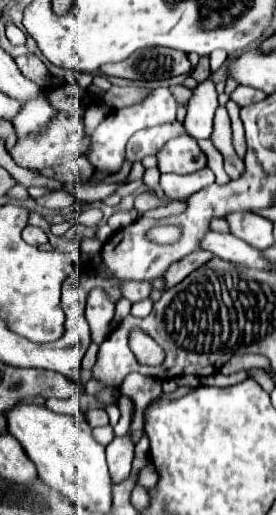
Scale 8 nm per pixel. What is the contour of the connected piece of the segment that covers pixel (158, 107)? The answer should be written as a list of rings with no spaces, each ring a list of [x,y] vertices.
[[[161,87],[155,89],[149,99],[145,99],[143,103],[131,105],[131,107],[123,107],[123,109],[115,109],[111,111],[101,123],[99,127],[93,131],[91,135],[91,147],[89,147],[89,163],[93,165],[95,171],[103,171],[103,173],[115,173],[121,169],[123,161],[125,161],[125,145],[129,141],[129,137],[135,131],[147,129],[151,125],[165,125],[165,123],[175,123],[175,115],[177,115],[177,101],[175,95],[171,93],[169,87]]]

